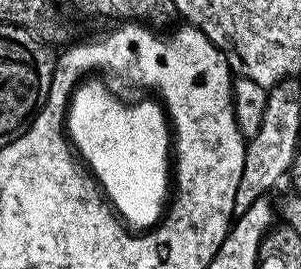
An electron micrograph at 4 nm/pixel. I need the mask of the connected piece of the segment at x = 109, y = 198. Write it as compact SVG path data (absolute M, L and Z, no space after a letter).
M89 79L75 86L70 105L66 108L66 137L70 146L94 176L106 196L106 202L114 208L127 228L156 227L167 210L168 196L172 191L172 127L168 116L159 102L124 103L100 80Z

